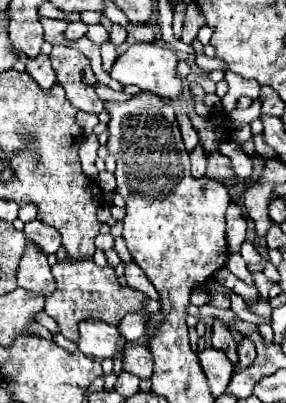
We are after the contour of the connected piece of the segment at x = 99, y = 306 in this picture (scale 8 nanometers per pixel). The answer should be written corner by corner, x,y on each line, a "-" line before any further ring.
64,260
52,268
52,274
56,278
58,288
46,298
44,312
56,320
60,334
72,342
78,338
78,322
90,316
96,316
116,326
128,312
138,312
138,310
144,312
142,302
146,294
136,292
128,286
120,286
114,268
110,264
106,268
100,268
92,260

